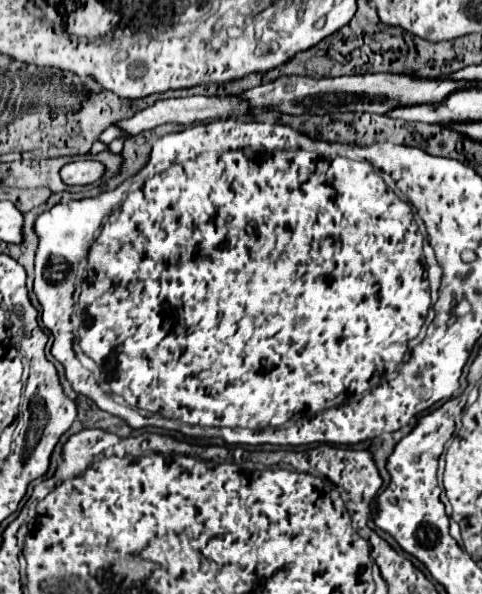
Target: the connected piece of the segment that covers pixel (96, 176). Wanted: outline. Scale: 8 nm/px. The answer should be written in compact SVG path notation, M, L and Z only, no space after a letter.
M74 160L60 170L66 184L92 184L104 176L106 168L98 160Z

